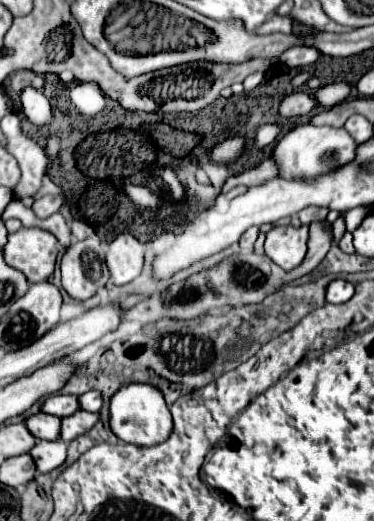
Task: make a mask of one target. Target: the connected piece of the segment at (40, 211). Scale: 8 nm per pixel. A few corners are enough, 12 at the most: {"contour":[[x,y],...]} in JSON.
{"contour":[[36,198],[32,210],[38,218],[56,214],[62,198]]}

